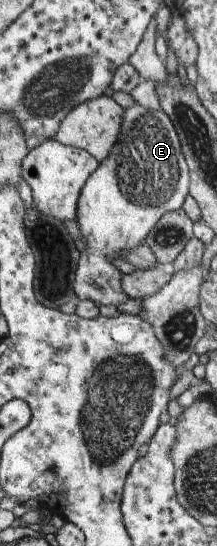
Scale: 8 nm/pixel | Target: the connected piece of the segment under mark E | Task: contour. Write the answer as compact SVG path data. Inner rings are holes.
M134 104L127 108L122 121L121 132L110 154L101 162L98 171L86 181L78 201L76 221L86 240L87 249L81 253L77 278L75 278L75 294L78 300L92 300L96 305L115 305L124 309L129 296L123 294L121 274L113 264L111 256L119 256L121 250L141 246L153 226L170 211L177 211L187 204L187 196L191 196L191 172L183 153L182 140L178 128L165 112Z

